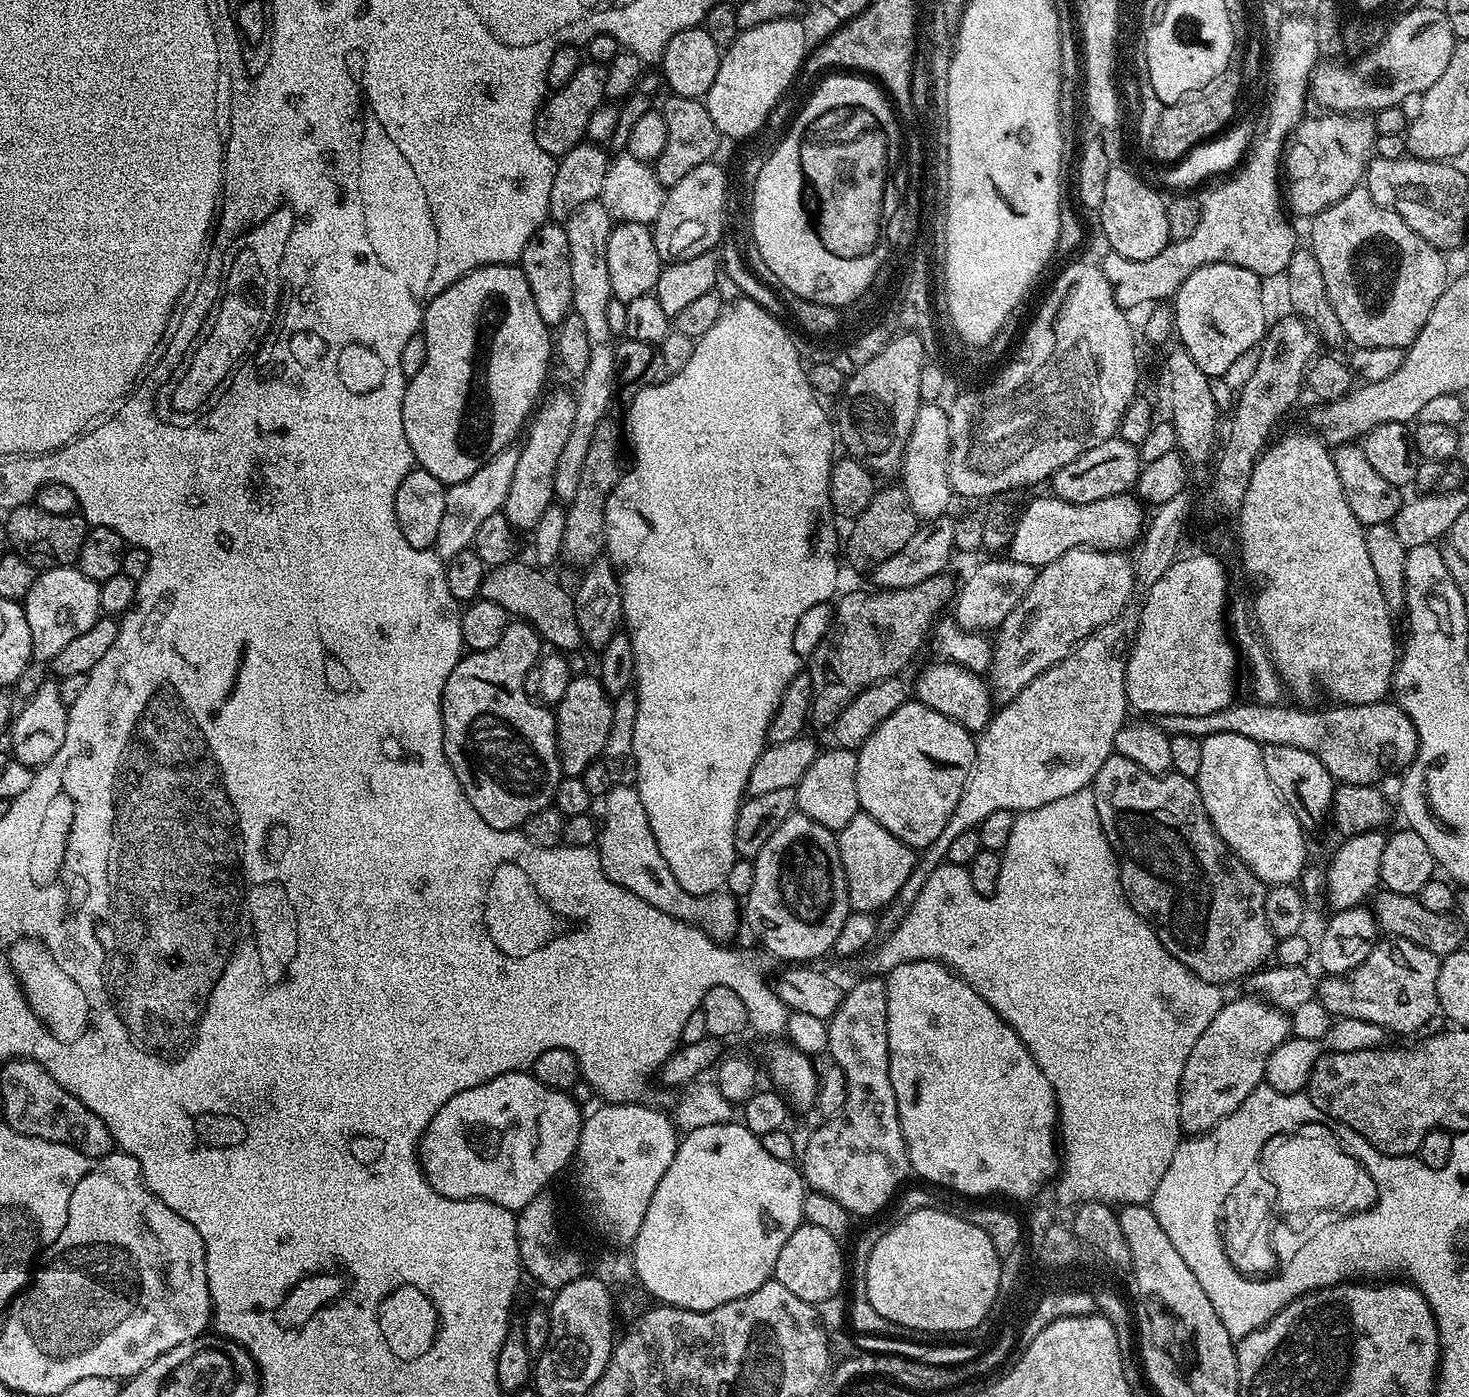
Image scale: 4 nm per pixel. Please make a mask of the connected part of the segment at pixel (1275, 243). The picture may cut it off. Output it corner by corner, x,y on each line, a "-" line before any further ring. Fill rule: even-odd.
1282,142
1253,143
1239,167
1224,181
1229,180
1202,196
1198,227
1190,238
1172,240
1156,258
1146,258
1146,262
1127,260
1122,254
1109,251
1103,257
1102,267
1118,306
1125,310
1143,309
1157,302
1171,301
1182,282
1207,264
1242,266
1261,277
1287,273
1298,241
1291,222
1284,217
1281,184
1284,145

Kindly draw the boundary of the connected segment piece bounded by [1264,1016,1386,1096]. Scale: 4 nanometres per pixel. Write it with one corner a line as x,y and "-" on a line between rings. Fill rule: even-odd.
1345,1016
1339,1017
1330,1026
1330,1030
1326,1030
1326,1034
1322,1034
1322,1038
1317,1040
1289,1035
1288,1039
1282,1041
1270,1054
1264,1071
1264,1084
1281,1096
1291,1092
1304,1092
1314,1066
1324,1053
1351,1054
1353,1050
1379,1048
1385,1043
1384,1036
1386,1037
1386,1029
1382,1026
1374,1022
1362,1022
1362,1018
1346,1018

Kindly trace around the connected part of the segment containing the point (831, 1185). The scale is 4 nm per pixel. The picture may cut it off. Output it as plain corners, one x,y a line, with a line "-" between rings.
856,980
848,991
843,993
838,1010
826,1024
826,1052
830,1057
831,1063
842,1066
842,1074
846,1074
846,1102
838,1115
825,1119
821,1128
816,1128
812,1132
812,1137
802,1144
802,1154
804,1150
804,1164
802,1163
802,1175
804,1183
811,1191
818,1194
826,1194
826,1198
834,1198
841,1206
846,1206
846,1210
853,1217
872,1216
875,1212
880,1212
884,1207
893,1203
894,1197
901,1191
903,1182
907,1176
910,1176
910,1165
908,1163
908,1151
906,1142
902,1134
902,1126
898,1118
898,1102
894,1098
894,1086
890,1082
890,1042
888,1041
888,1019
886,1018
886,990
885,981
880,980

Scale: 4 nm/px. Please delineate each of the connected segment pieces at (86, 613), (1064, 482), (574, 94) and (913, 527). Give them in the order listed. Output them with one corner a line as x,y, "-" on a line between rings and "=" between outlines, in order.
69,566
66,568
46,568
37,575
34,586
30,586
30,594
26,594
22,601
26,622
30,622
30,638
32,639
33,661
51,662
62,650
66,650
69,642
74,642
78,634
86,634
101,619
100,611
100,586
99,583
86,574
82,574
79,567
=
1113,438
1102,442
1102,446
1094,446
1094,450
1086,450
1081,456
1074,458
1072,464
1059,468
1050,478
1050,492
1053,496
1075,504
1094,502
1098,498
1110,498
1135,489
1141,467
1139,447
1125,440
=
584,62
580,69
566,82
566,86
555,89
545,99
544,107
540,109
536,119
536,137
538,146
546,150
553,158
565,156
575,144
581,143
587,137
588,123
594,110
605,103
604,87
608,69
603,63
=
881,487
874,494
870,506
862,510
862,514
851,521
852,533
848,536
848,564
864,574
871,574
875,568
882,566
886,558
898,554
910,538
914,538
918,527
918,518
914,514
914,506
910,506
910,498
906,498
903,487

